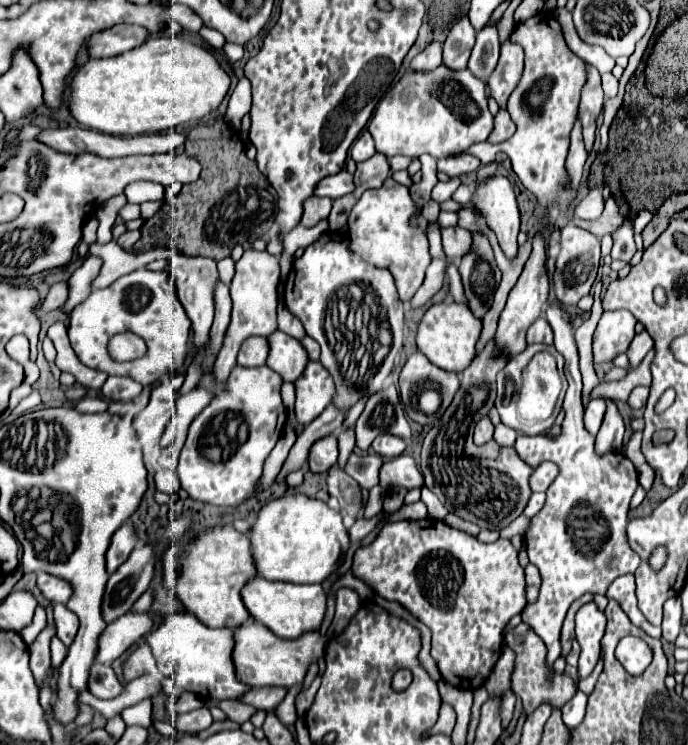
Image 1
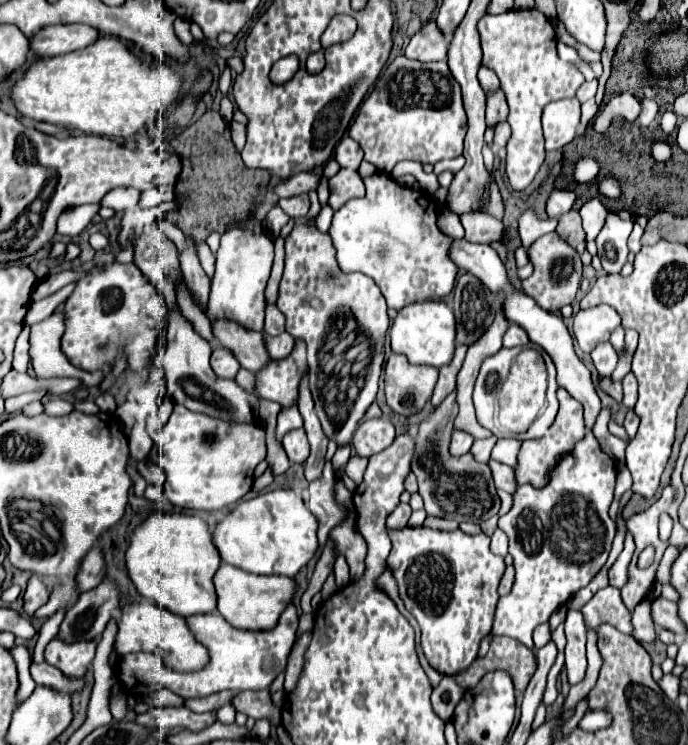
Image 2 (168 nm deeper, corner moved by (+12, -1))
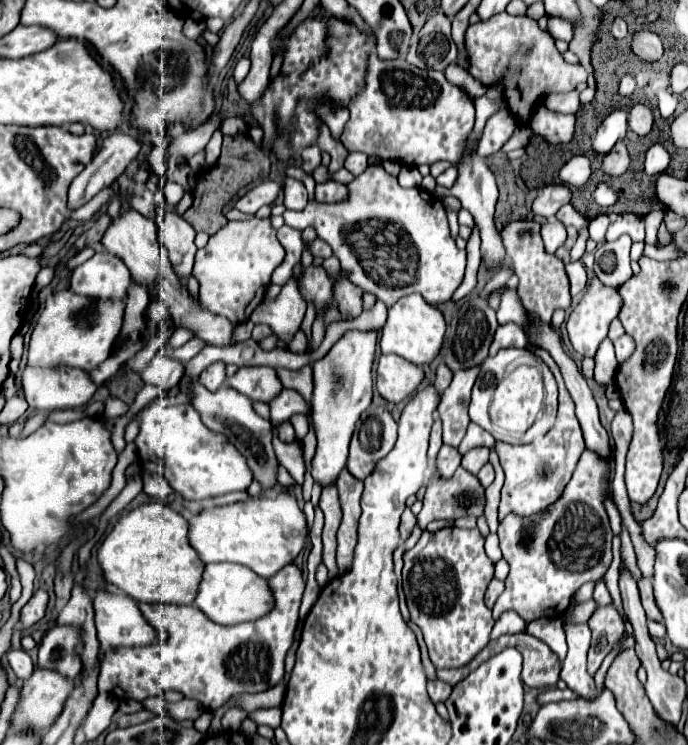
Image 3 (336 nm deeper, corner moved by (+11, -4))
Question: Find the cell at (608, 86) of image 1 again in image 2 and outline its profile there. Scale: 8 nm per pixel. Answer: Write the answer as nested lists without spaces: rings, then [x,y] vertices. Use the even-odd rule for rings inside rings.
[[[592,80],[592,82],[584,82],[582,84],[582,88],[576,92],[576,98],[580,100],[580,102],[586,102],[586,100],[590,100],[590,98],[594,98],[594,94],[596,94],[596,80]]]

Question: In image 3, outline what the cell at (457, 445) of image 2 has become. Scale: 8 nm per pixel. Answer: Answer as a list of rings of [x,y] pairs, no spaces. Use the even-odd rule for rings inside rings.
[[[443,445],[437,455],[437,471],[441,473],[441,477],[451,477],[455,473],[455,469],[459,467],[459,463],[461,463],[459,449]]]

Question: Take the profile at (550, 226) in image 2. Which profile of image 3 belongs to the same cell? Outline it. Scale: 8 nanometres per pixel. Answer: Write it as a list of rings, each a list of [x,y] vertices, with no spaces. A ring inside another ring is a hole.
[[[559,221],[545,223],[545,225],[541,225],[541,237],[545,249],[547,249],[549,253],[555,253],[555,249],[561,247],[561,245],[565,243],[565,239],[567,239],[566,228]]]

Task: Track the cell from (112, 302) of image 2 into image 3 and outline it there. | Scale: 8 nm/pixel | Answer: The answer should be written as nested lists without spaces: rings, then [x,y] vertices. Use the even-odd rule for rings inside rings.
[[[95,253],[79,265],[71,277],[71,291],[99,301],[125,301],[133,281],[121,259],[109,253]]]

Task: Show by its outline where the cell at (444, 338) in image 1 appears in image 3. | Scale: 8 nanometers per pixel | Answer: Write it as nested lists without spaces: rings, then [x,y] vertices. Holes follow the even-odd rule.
[[[413,293],[407,297],[401,297],[393,307],[389,307],[389,317],[385,327],[381,329],[381,353],[395,353],[415,365],[429,365],[441,351],[443,339],[445,339],[447,323],[443,313],[429,305],[421,295]]]

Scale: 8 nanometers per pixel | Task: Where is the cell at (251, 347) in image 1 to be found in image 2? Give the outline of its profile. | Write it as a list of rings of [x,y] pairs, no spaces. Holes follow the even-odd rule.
[[[216,346],[212,350],[210,364],[212,364],[212,370],[218,378],[234,378],[236,372],[240,370],[240,364],[236,364],[232,352],[228,352],[226,348],[220,348],[220,346]]]

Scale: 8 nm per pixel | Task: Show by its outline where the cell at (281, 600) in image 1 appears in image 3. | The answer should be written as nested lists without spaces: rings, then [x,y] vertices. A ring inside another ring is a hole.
[[[209,563],[203,573],[195,605],[219,625],[237,625],[257,621],[269,613],[273,609],[273,593],[269,591],[267,579],[257,577],[257,573],[253,573],[249,567],[235,563]]]

